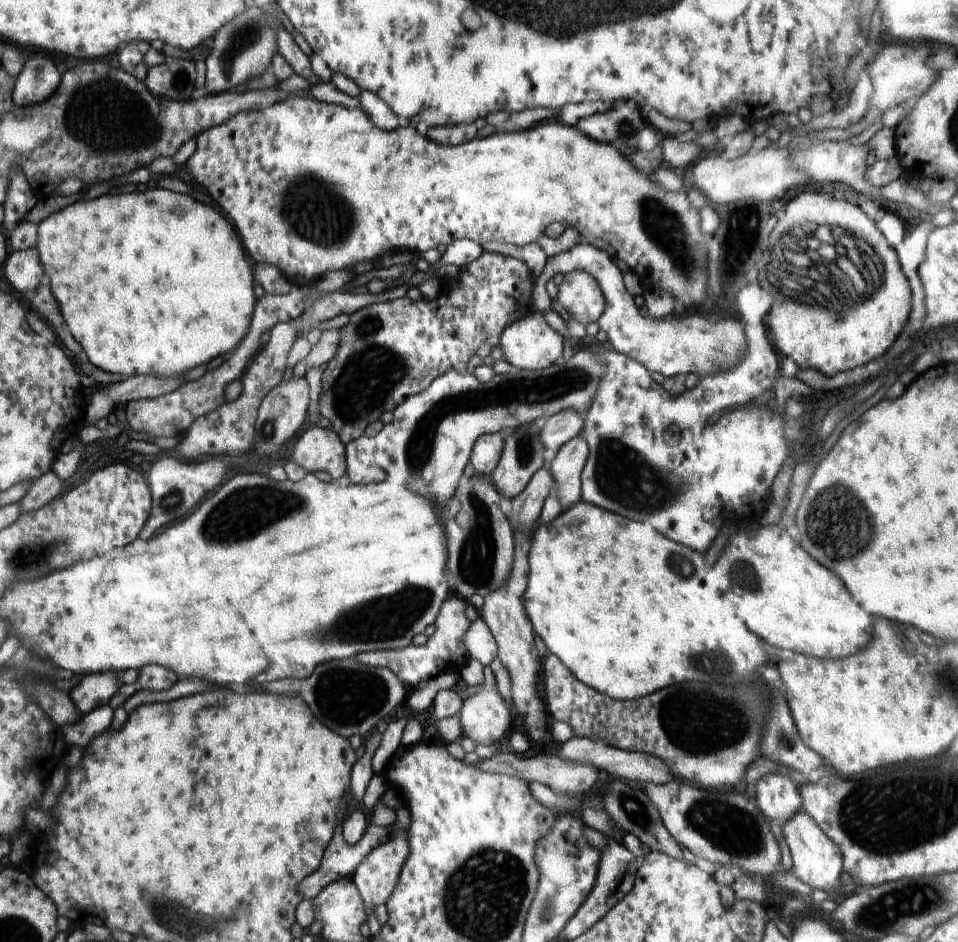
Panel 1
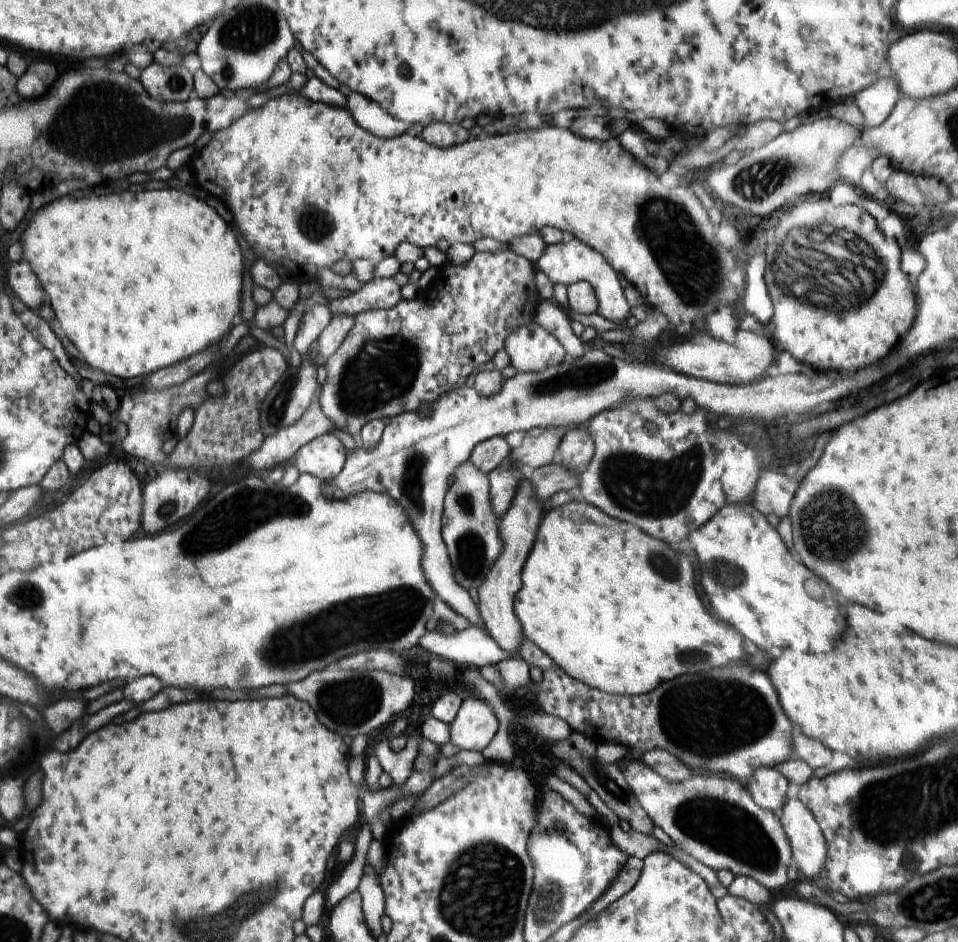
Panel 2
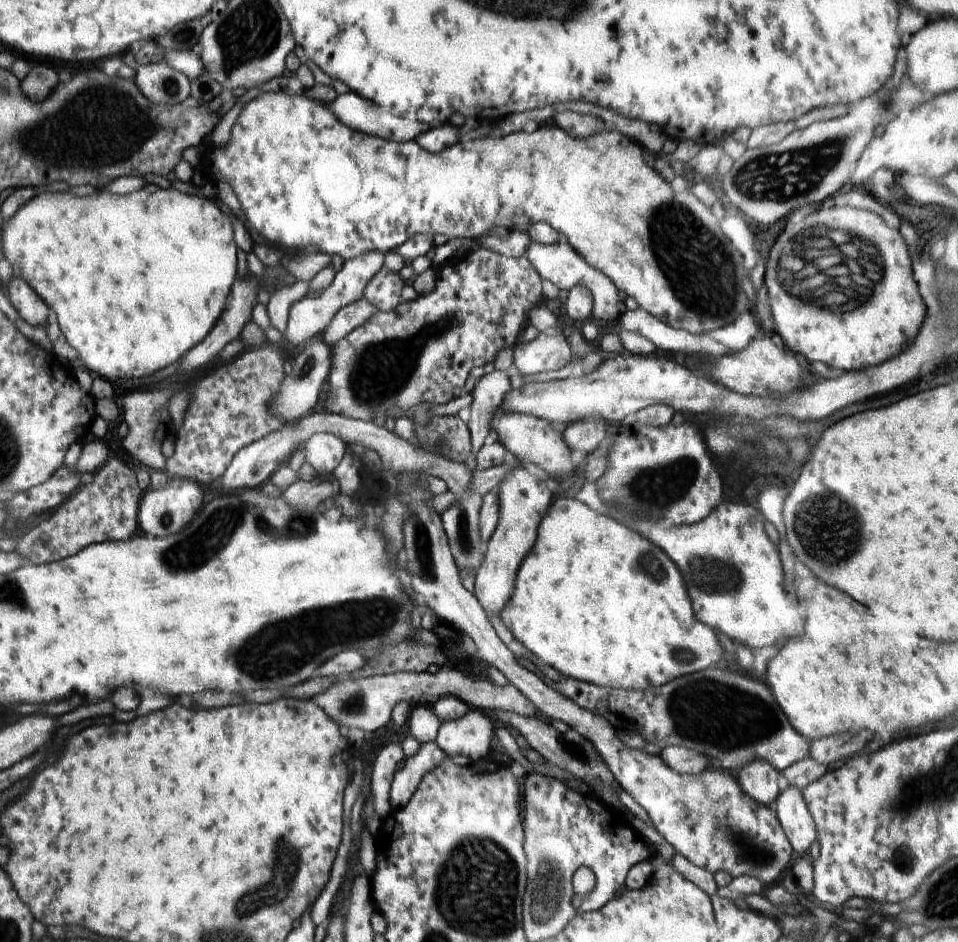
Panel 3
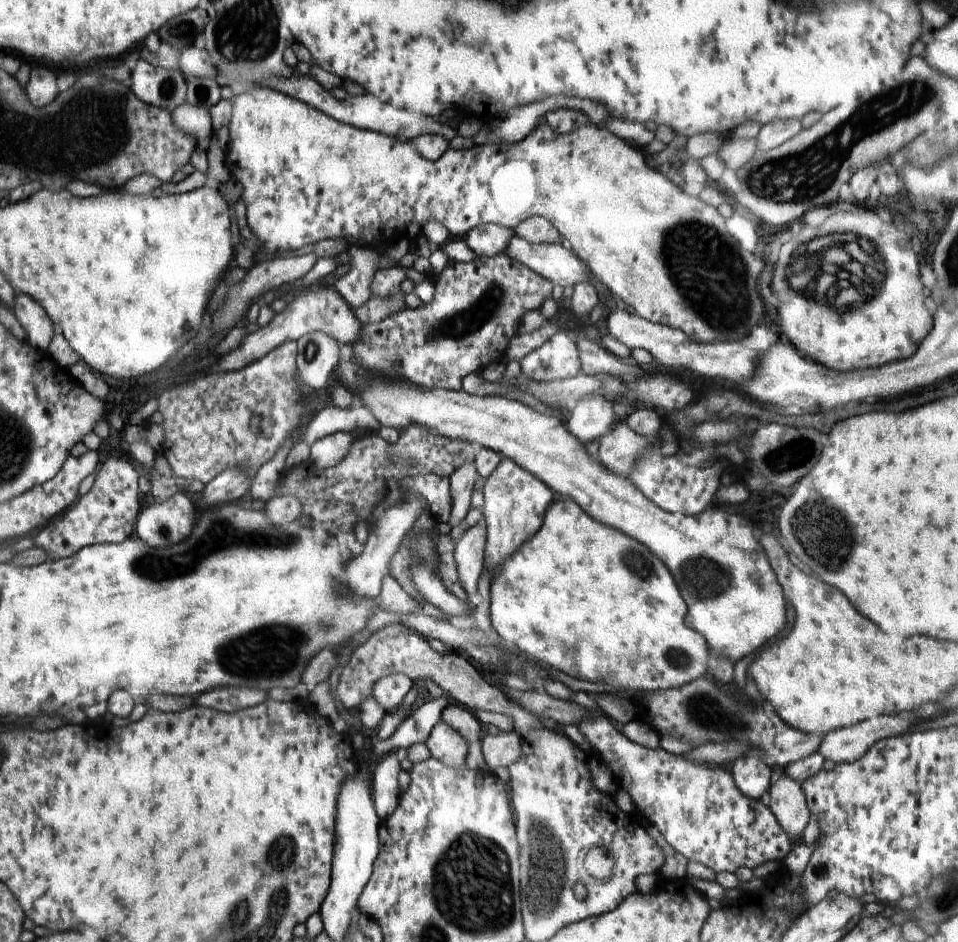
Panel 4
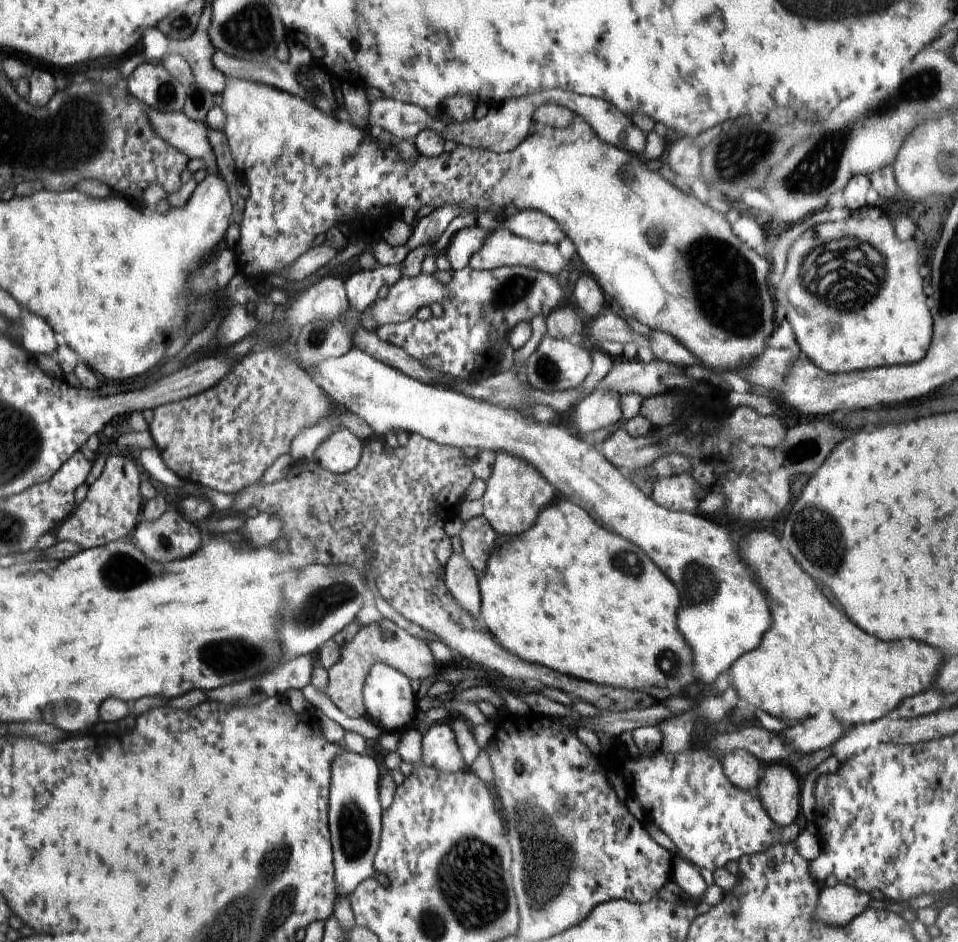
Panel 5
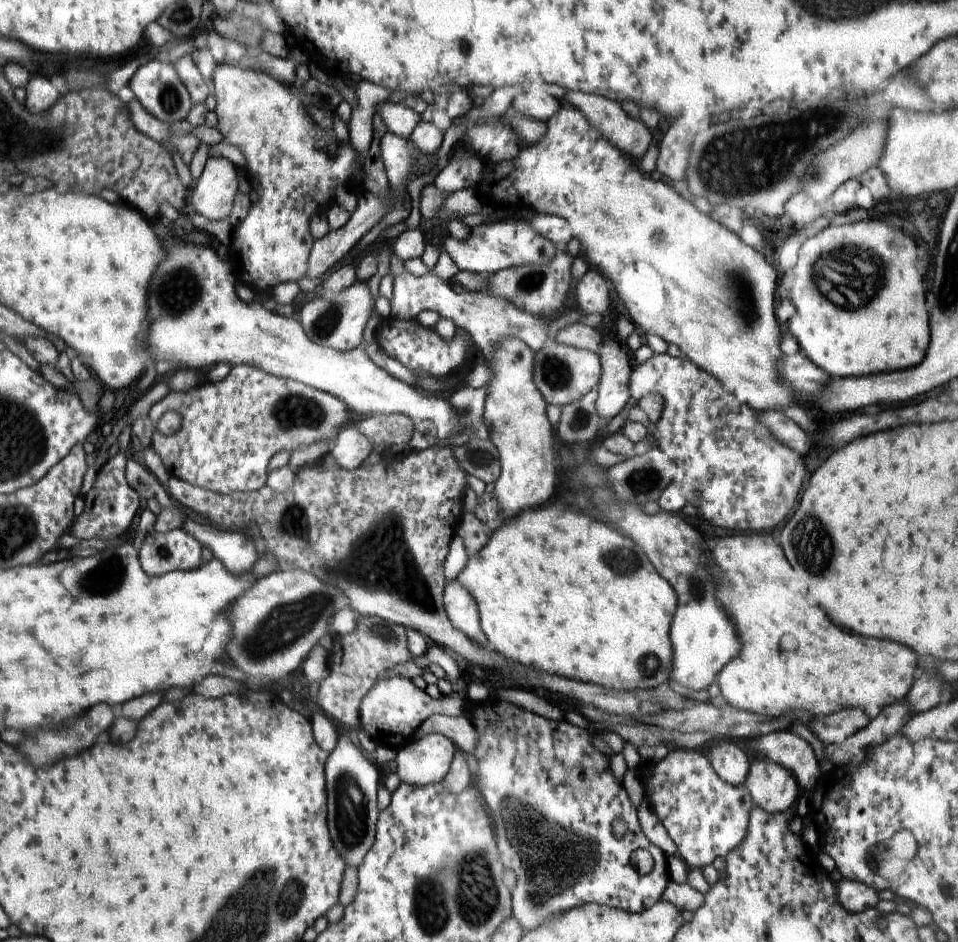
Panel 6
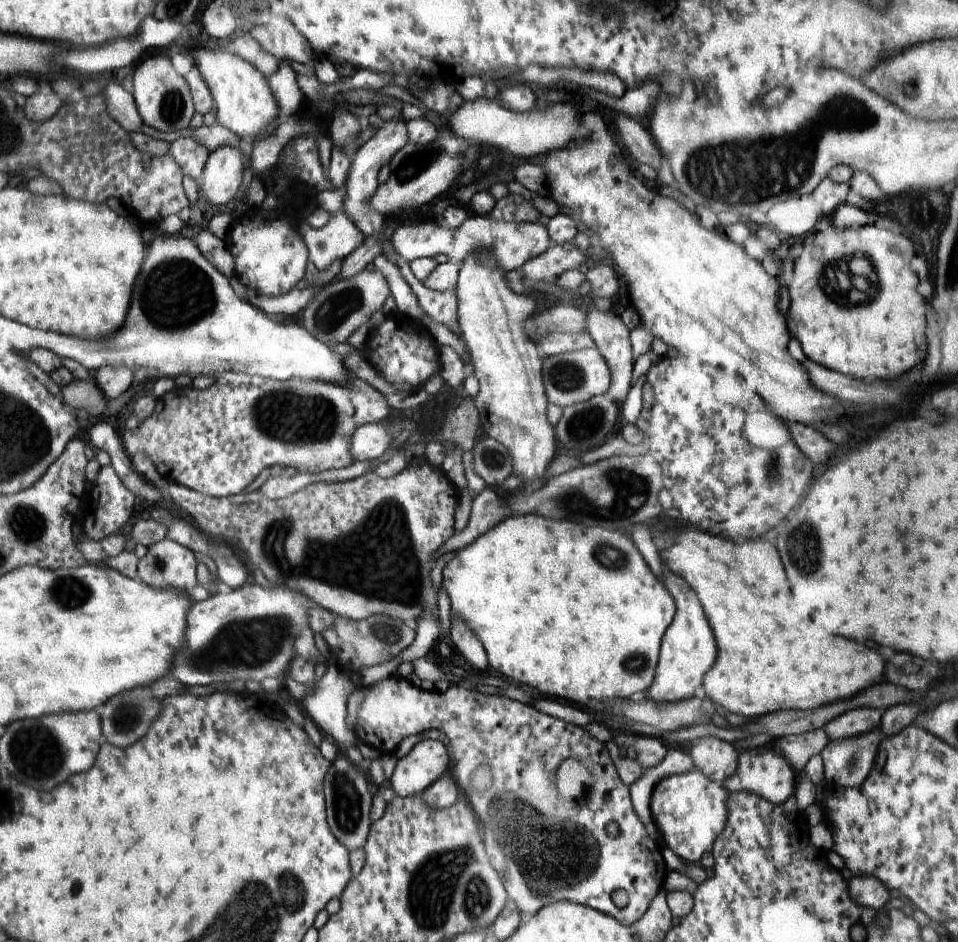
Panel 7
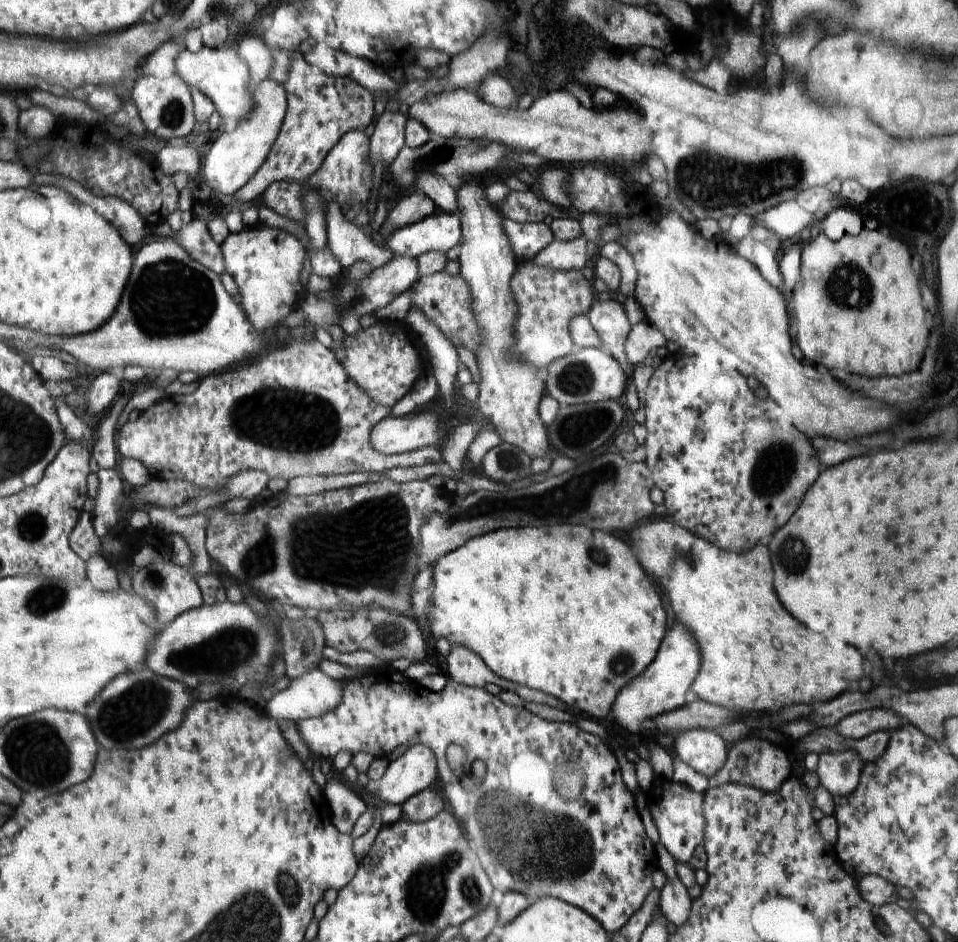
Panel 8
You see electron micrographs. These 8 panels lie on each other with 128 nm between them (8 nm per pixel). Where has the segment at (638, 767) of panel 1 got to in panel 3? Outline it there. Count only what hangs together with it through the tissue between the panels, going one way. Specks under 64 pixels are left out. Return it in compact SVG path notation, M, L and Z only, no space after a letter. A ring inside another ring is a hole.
M666 746L659 753L660 758L676 770L678 774L690 774L690 776L703 772L710 767L710 760L704 758L702 754L696 754L694 750L686 750L680 746Z

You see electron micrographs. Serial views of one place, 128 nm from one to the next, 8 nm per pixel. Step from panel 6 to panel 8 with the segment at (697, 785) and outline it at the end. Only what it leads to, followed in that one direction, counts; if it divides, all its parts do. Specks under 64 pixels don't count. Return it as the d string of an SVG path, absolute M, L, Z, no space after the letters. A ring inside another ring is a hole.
M656 779L644 791L646 804L659 832L659 842L675 858L676 863L688 863L696 846L703 844L705 822L702 803L703 793L693 792L687 786L669 779Z

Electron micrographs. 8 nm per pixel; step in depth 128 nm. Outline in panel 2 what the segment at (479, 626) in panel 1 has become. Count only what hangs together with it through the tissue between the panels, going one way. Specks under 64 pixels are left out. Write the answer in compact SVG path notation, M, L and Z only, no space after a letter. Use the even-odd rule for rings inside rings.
M469 626L450 636L444 636L437 630L427 631L419 644L433 657L451 660L461 668L471 665L482 669L484 666L495 666L502 660L516 659L510 658L510 654L504 652L484 628L476 626Z

